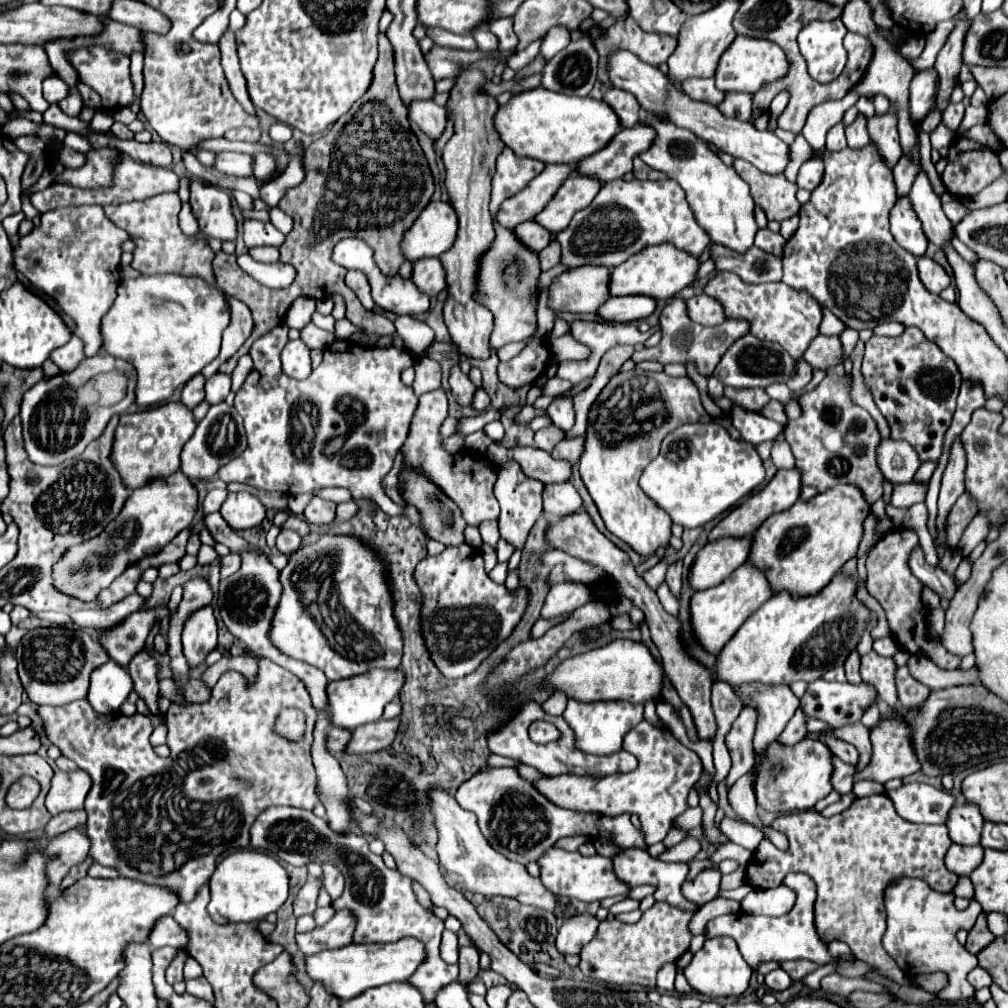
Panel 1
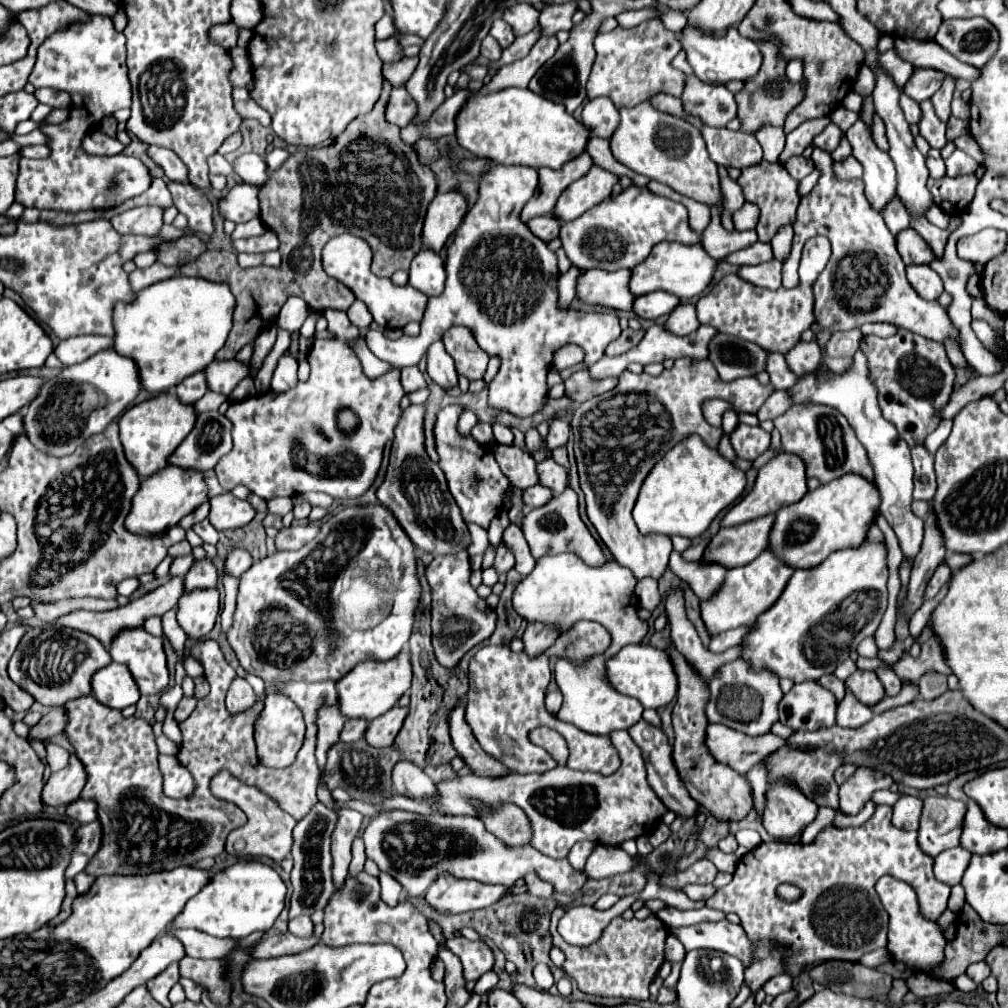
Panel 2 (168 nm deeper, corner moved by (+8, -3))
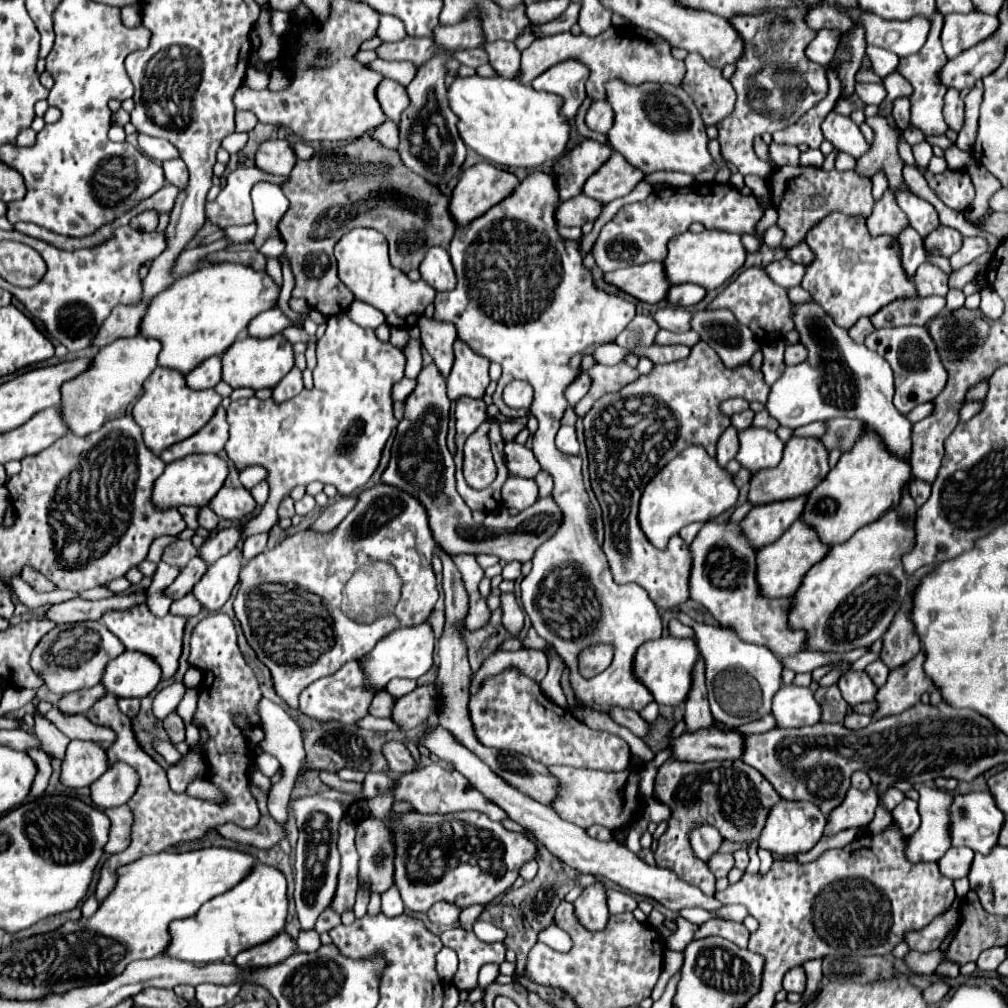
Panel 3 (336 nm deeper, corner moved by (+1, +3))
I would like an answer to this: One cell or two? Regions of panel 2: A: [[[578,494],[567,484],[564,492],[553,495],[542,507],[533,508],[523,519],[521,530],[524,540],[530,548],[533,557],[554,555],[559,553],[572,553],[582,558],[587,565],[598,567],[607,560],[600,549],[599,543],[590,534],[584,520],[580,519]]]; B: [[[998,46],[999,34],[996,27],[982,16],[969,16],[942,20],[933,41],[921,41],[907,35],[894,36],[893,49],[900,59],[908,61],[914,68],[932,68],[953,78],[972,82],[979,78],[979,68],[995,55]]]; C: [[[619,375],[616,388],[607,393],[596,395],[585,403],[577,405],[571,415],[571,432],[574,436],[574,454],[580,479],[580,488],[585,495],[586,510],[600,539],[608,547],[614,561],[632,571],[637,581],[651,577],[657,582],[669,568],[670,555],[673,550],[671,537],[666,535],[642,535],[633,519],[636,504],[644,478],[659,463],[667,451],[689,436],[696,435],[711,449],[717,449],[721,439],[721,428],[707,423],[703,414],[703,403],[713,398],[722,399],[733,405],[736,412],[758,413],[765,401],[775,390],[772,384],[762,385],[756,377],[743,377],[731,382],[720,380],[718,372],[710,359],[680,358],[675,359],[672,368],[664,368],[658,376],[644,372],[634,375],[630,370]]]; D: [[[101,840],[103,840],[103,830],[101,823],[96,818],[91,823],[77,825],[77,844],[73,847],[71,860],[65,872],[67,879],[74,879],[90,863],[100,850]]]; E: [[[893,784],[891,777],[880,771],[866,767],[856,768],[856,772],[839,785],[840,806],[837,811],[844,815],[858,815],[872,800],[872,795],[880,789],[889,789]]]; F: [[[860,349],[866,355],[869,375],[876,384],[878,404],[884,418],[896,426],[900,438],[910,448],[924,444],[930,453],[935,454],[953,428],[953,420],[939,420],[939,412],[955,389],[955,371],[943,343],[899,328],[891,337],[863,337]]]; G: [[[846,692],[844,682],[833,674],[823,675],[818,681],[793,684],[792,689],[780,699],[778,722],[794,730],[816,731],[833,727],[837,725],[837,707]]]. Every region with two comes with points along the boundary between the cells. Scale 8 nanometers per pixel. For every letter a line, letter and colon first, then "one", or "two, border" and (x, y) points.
A: one
B: two, border (933, 41), (937, 42), (962, 62), (978, 68)
C: one
D: one
E: one
F: two, border (940, 420), (923, 440), (923, 443)
G: two, border (817, 682), (827, 688), (838, 702)

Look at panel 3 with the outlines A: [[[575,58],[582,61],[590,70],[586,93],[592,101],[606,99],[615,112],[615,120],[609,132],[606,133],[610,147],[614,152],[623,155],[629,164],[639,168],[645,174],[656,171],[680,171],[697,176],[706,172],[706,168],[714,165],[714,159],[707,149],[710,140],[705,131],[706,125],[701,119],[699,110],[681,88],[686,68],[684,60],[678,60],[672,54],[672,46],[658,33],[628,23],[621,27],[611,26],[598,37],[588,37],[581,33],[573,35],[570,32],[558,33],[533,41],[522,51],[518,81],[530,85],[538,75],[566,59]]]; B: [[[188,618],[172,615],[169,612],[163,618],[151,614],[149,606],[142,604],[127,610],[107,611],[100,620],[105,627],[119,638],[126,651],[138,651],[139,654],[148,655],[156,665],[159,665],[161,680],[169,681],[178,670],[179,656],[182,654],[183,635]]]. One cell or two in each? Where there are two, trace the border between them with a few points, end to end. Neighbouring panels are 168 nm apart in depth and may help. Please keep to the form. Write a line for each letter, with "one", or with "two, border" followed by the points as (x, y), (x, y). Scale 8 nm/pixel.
A: two, border (680, 86), (652, 81), (629, 84), (614, 79), (605, 84), (606, 98)
B: one

